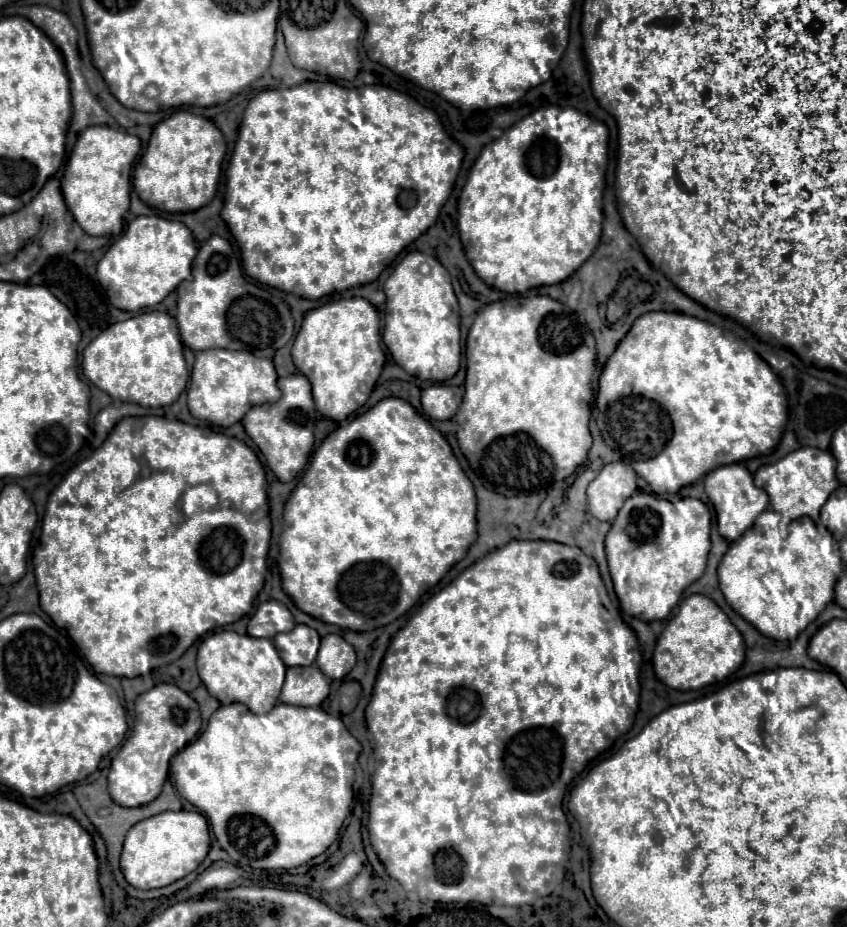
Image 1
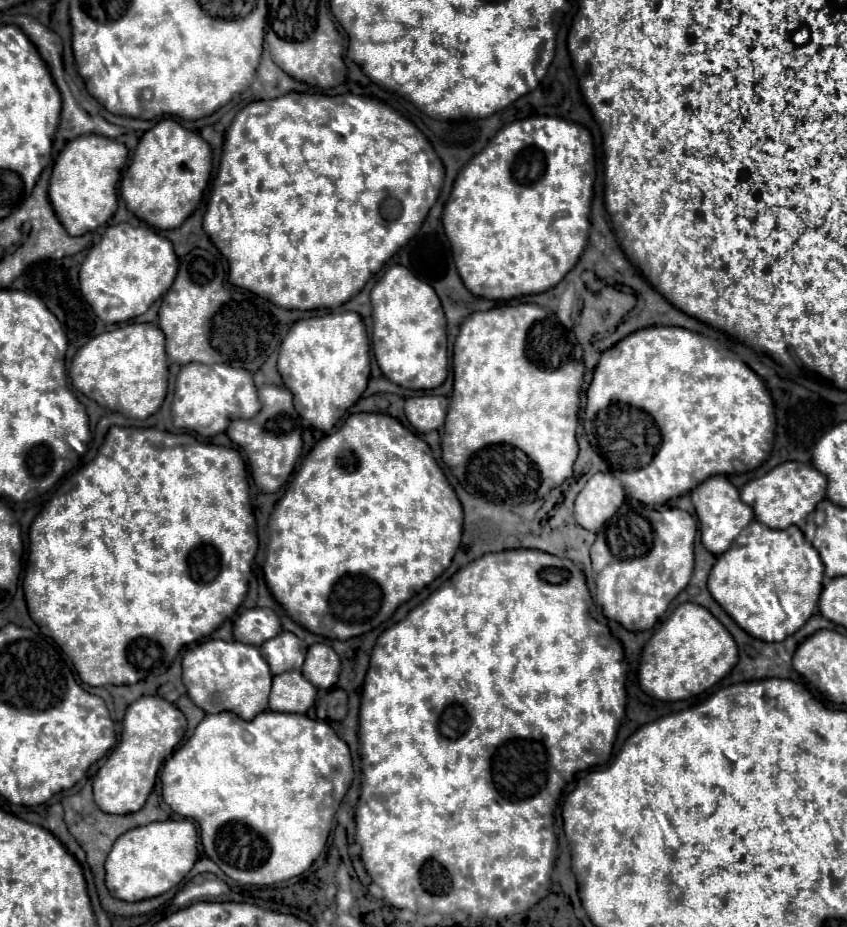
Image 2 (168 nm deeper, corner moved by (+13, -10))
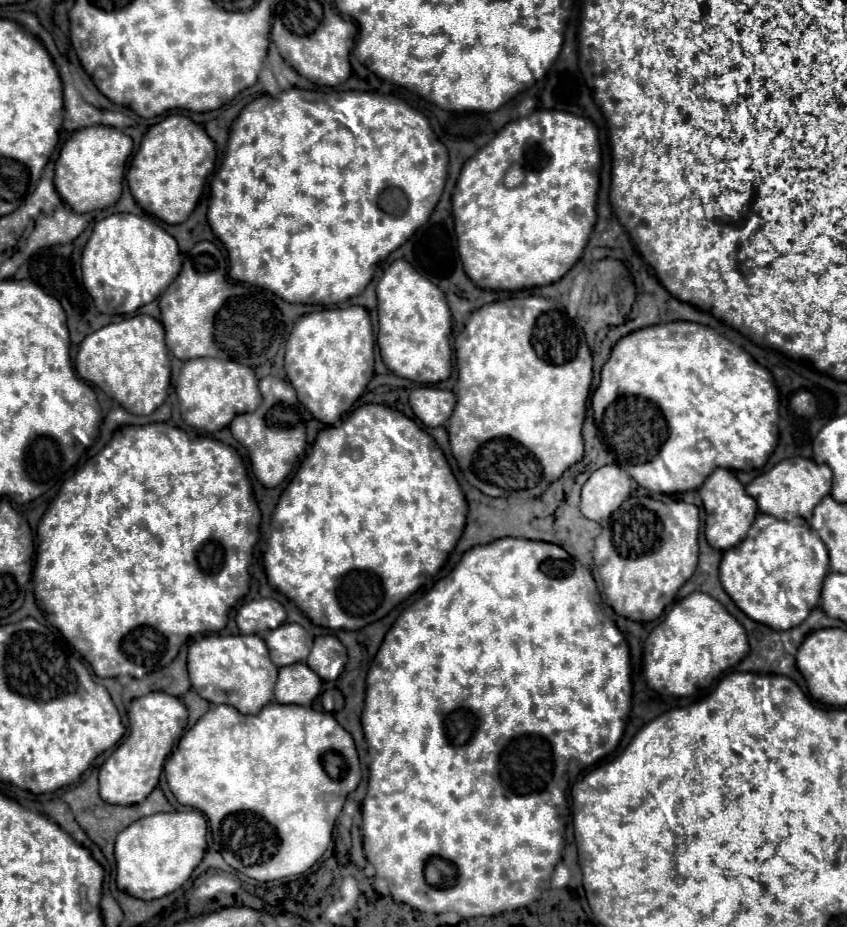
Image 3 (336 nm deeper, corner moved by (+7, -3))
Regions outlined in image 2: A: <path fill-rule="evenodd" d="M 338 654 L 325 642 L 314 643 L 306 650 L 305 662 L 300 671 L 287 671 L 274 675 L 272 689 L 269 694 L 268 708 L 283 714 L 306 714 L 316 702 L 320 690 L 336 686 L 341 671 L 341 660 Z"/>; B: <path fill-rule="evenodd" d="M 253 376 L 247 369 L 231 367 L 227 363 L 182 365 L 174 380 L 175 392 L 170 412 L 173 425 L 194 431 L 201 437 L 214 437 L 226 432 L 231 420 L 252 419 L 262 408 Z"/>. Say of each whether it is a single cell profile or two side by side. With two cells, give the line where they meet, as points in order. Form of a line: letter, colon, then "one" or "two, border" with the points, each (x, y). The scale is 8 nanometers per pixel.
A: two, border (301, 671), (301, 674), (319, 690)
B: one

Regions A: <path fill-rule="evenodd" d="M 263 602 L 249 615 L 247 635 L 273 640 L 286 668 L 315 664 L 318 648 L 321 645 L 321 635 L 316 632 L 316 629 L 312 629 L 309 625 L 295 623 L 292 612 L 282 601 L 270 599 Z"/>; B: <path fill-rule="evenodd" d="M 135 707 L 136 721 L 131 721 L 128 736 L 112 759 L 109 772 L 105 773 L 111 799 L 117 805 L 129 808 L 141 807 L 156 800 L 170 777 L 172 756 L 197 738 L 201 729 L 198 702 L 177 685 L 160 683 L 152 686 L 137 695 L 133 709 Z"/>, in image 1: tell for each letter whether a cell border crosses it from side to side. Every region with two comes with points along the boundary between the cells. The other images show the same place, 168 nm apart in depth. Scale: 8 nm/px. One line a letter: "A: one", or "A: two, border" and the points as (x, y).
A: two, border (296, 623), (290, 630), (280, 632), (273, 640)
B: one

